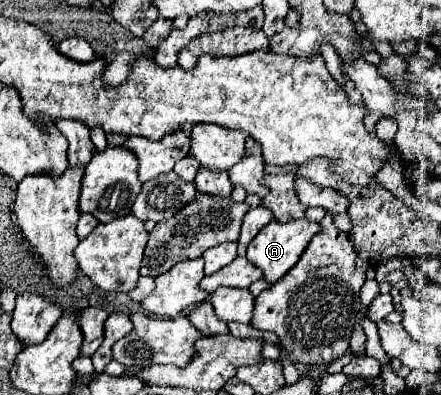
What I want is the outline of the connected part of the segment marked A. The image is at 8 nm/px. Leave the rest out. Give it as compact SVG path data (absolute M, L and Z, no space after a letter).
M294 219L288 223L278 223L272 221L268 227L264 227L248 245L246 251L246 259L252 265L258 265L258 269L262 269L264 273L264 281L268 283L276 283L280 277L286 275L286 271L300 259L302 251L306 249L306 245L310 243L310 239L320 231L318 223L312 223L308 219Z

